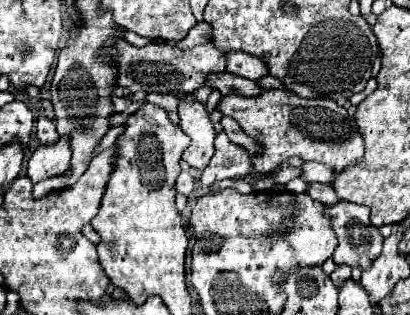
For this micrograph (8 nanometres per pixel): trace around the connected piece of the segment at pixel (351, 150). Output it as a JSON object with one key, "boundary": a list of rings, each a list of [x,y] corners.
{"boundary":[[[264,90],[258,98],[244,98],[236,94],[222,96],[216,108],[220,108],[222,116],[234,118],[248,136],[262,144],[264,154],[250,158],[254,172],[272,172],[292,156],[324,162],[342,172],[348,164],[358,162],[364,156],[364,140],[358,134],[354,118],[350,118],[346,108],[338,106],[338,102],[330,98],[306,100],[290,90]]]}

